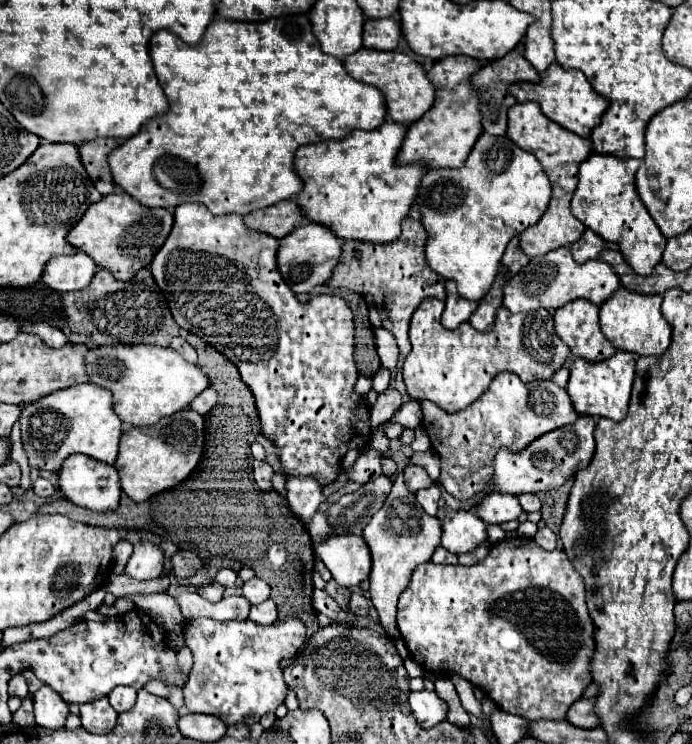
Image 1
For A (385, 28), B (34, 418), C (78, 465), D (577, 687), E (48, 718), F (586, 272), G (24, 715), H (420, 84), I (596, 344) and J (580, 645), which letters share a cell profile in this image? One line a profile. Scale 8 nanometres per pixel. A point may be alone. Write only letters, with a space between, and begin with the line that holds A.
A
B
C
D J
E
F
G
H
I

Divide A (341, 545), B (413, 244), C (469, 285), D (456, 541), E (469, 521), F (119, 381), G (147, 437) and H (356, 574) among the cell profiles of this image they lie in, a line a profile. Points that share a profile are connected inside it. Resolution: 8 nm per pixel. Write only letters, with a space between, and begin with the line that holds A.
A H
B
C
D E
F
G

